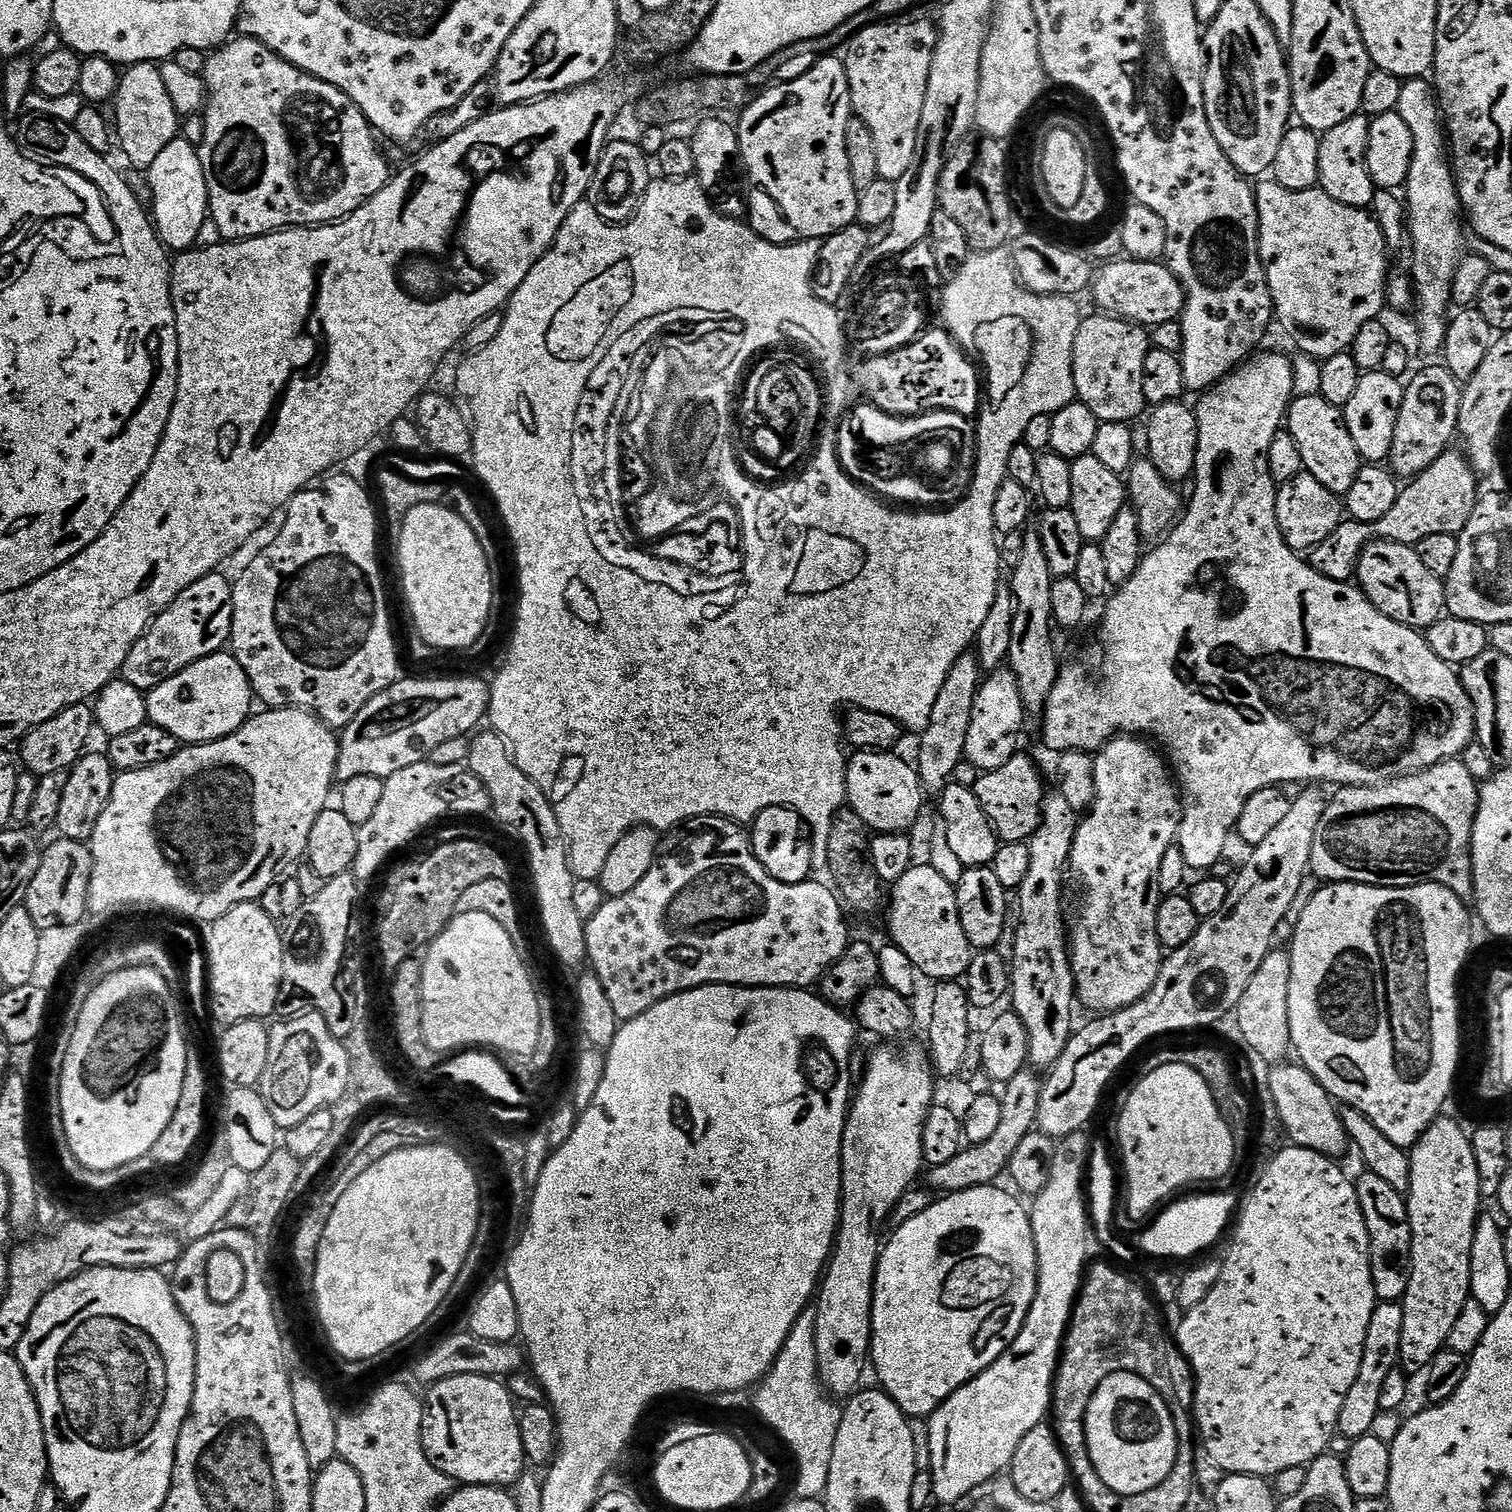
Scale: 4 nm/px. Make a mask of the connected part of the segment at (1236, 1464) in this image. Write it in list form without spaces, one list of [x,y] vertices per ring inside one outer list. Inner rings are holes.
[[[1284,1146],[1263,1165],[1264,1173],[1260,1181],[1253,1186],[1252,1193],[1242,1200],[1234,1224],[1236,1233],[1232,1236],[1228,1257],[1223,1257],[1222,1274],[1214,1290],[1210,1290],[1210,1294],[1206,1294],[1198,1306],[1187,1309],[1176,1328],[1175,1347],[1188,1360],[1196,1379],[1194,1413],[1196,1424],[1200,1427],[1198,1440],[1201,1445],[1204,1443],[1209,1458],[1221,1468],[1221,1473],[1273,1478],[1279,1472],[1288,1472],[1291,1468],[1303,1469],[1319,1456],[1325,1455],[1329,1451],[1328,1443],[1332,1435],[1337,1435],[1342,1402],[1346,1402],[1346,1394],[1350,1394],[1350,1386],[1354,1386],[1354,1378],[1358,1378],[1358,1366],[1362,1366],[1362,1350],[1366,1346],[1366,1330],[1370,1330],[1370,1318],[1378,1301],[1370,1274],[1370,1238],[1366,1230],[1366,1218],[1362,1218],[1362,1206],[1358,1206],[1355,1183],[1350,1176],[1348,1180],[1347,1174],[1336,1164],[1339,1163],[1335,1159],[1309,1148]]]

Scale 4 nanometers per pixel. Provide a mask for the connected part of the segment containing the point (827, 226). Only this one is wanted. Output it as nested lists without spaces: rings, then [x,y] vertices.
[[[825,55],[823,58],[817,59],[808,72],[802,74],[801,77],[794,81],[784,84],[776,84],[763,89],[759,93],[757,100],[754,98],[747,101],[748,109],[740,116],[740,124],[736,128],[736,137],[740,143],[740,164],[743,171],[752,179],[752,184],[758,191],[764,192],[764,196],[769,200],[768,205],[760,204],[757,208],[749,207],[746,212],[747,219],[750,221],[750,227],[753,232],[762,240],[768,240],[772,244],[794,244],[797,240],[819,240],[821,242],[833,236],[838,230],[842,230],[846,226],[857,223],[856,215],[858,214],[858,193],[854,182],[850,178],[850,158],[846,154],[846,130],[848,129],[849,120],[853,119],[852,99],[850,98],[850,90],[848,89],[848,79],[846,78],[846,70],[844,69],[843,59],[837,58],[835,55]]]

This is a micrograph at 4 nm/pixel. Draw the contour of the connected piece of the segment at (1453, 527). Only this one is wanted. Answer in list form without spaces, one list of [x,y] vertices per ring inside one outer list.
[[[1444,451],[1430,467],[1409,479],[1397,491],[1394,506],[1390,506],[1390,511],[1384,517],[1378,518],[1376,524],[1345,519],[1332,531],[1330,538],[1322,538],[1318,546],[1310,549],[1306,559],[1314,570],[1318,570],[1318,574],[1331,580],[1348,582],[1353,579],[1354,565],[1360,552],[1375,539],[1414,546],[1422,542],[1422,538],[1430,538],[1434,534],[1459,537],[1466,522],[1470,522],[1470,514],[1474,514],[1476,509],[1476,480],[1477,475],[1472,471],[1463,451]]]

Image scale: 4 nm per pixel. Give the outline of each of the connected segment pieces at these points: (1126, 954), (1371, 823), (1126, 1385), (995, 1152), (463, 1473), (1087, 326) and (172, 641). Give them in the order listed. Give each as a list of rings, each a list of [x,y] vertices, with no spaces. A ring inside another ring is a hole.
[[[1121,734],[1112,737],[1095,753],[1092,807],[1077,823],[1074,846],[1068,855],[1071,879],[1073,876],[1080,887],[1080,909],[1076,912],[1076,925],[1070,928],[1075,999],[1079,1003],[1081,1000],[1092,1014],[1117,1012],[1119,1008],[1128,1008],[1141,1000],[1154,982],[1158,982],[1160,968],[1164,965],[1165,953],[1156,934],[1156,911],[1162,899],[1158,890],[1158,866],[1162,866],[1166,850],[1176,844],[1182,797],[1165,757],[1155,747],[1147,748],[1143,742],[1135,735]]]
[[[1463,759],[1443,760],[1441,764],[1435,764],[1420,772],[1417,776],[1400,776],[1397,780],[1390,780],[1387,784],[1375,784],[1369,788],[1341,787],[1336,797],[1327,801],[1322,822],[1318,822],[1318,830],[1314,834],[1314,846],[1312,847],[1312,862],[1310,872],[1317,881],[1330,884],[1369,884],[1379,888],[1409,888],[1419,884],[1441,884],[1446,890],[1454,890],[1462,898],[1472,895],[1472,827],[1476,810],[1480,805],[1480,790],[1478,782],[1470,778],[1470,770],[1466,770]]]
[[[1129,1372],[1110,1374],[1089,1397],[1085,1438],[1090,1462],[1094,1462],[1098,1478],[1119,1497],[1151,1490],[1174,1470],[1179,1440],[1172,1414],[1169,1401],[1158,1395],[1150,1382]]]
[[[1025,1070],[1014,1074],[1014,1078],[1010,1078],[1007,1084],[1003,1085],[1000,1096],[1002,1123],[999,1124],[998,1131],[991,1138],[986,1138],[986,1142],[965,1147],[957,1156],[950,1158],[950,1162],[937,1168],[928,1168],[926,1176],[928,1174],[929,1189],[940,1194],[961,1192],[983,1184],[996,1184],[999,1176],[1003,1177],[1007,1173],[1010,1158],[1014,1158],[1014,1150],[1018,1150],[1022,1138],[1033,1132],[1037,1125],[1036,1114],[1042,1080],[1035,1075],[1039,1076],[1035,1071]]]
[[[455,1376],[431,1385],[423,1401],[424,1417],[420,1441],[428,1461],[457,1485],[481,1484],[507,1489],[526,1472],[522,1434],[518,1434],[518,1408],[503,1379],[491,1376]]]
[[[1111,314],[1085,315],[1078,326],[1072,351],[1072,378],[1076,400],[1085,404],[1097,420],[1106,424],[1128,424],[1146,412],[1142,370],[1150,350],[1150,336],[1141,325]]]
[[[217,570],[206,574],[198,582],[194,582],[182,594],[178,594],[175,602],[165,612],[158,614],[156,619],[148,625],[148,629],[134,642],[130,654],[126,654],[126,662],[122,669],[122,678],[130,686],[134,686],[139,692],[145,694],[152,691],[166,678],[178,674],[186,666],[206,658],[210,654],[221,651],[229,643],[232,635],[232,590],[234,587],[231,579],[223,576],[223,571]]]

